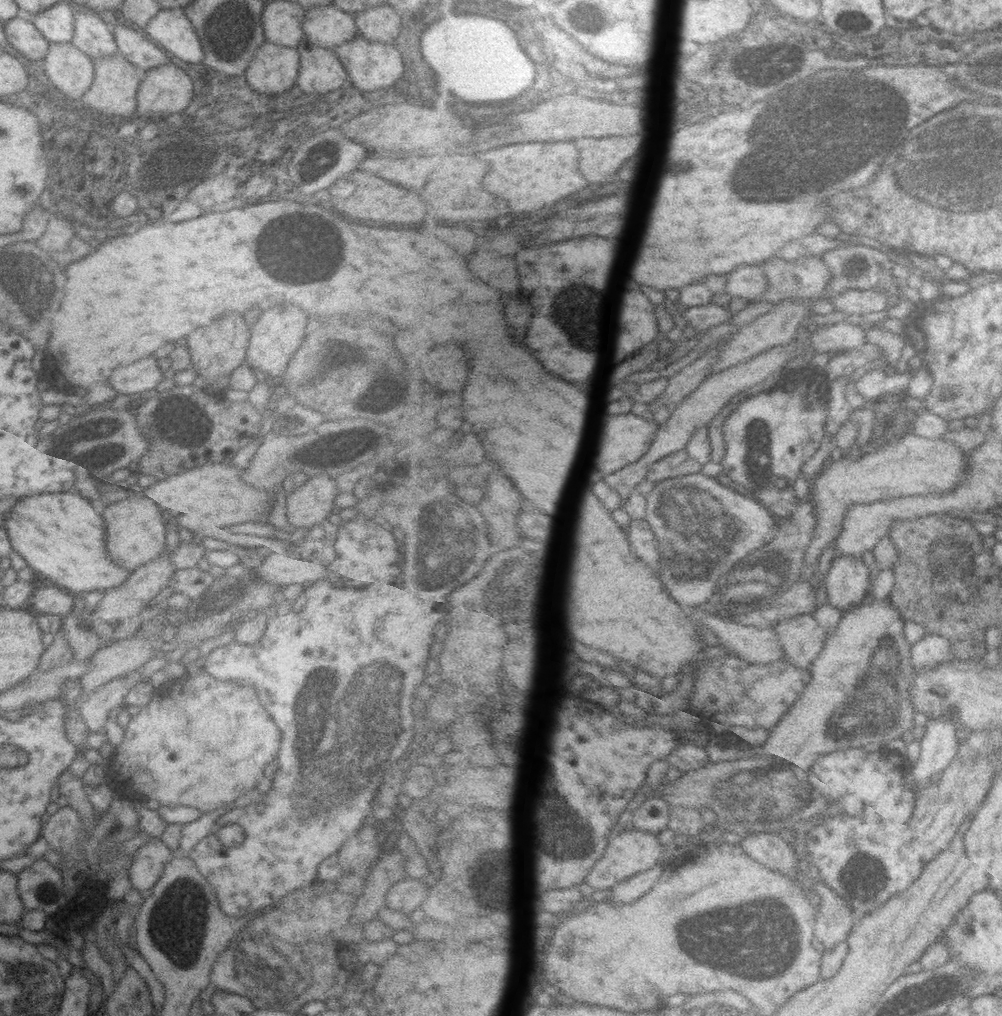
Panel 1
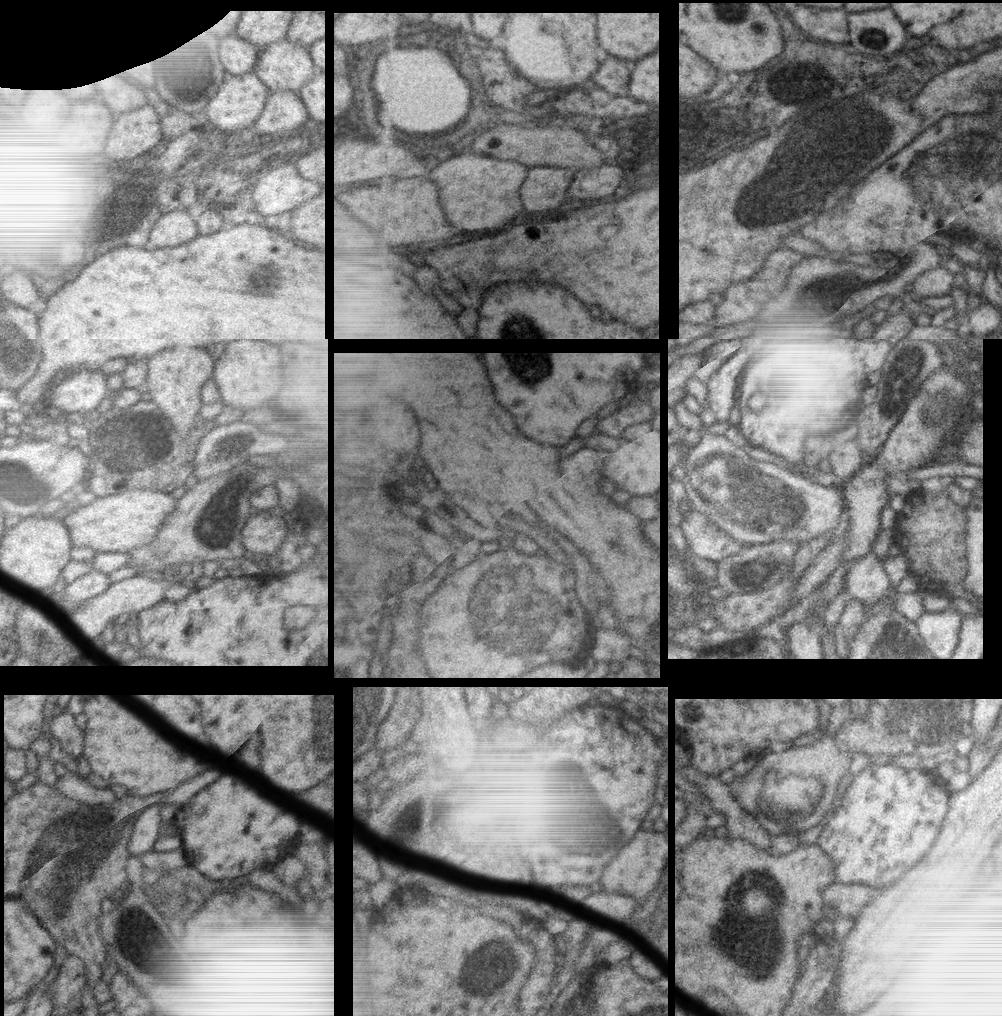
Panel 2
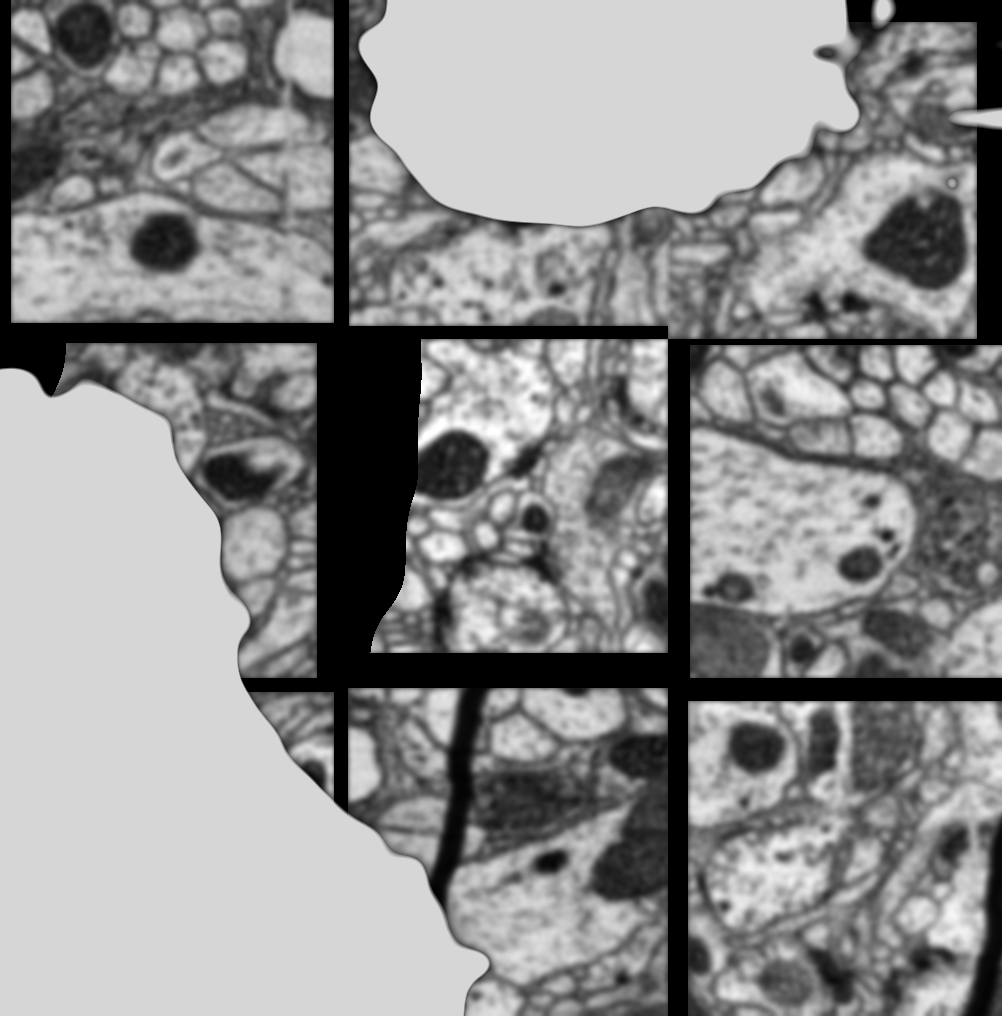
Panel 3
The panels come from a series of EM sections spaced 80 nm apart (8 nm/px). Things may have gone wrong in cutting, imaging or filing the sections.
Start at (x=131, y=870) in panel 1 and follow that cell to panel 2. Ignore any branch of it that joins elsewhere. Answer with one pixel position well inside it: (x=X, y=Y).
(x=146, y=829)

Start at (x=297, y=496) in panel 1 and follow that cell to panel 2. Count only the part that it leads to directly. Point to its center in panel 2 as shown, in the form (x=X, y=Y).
(x=264, y=534)

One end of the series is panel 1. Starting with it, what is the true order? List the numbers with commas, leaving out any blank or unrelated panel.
1, 3, 2

